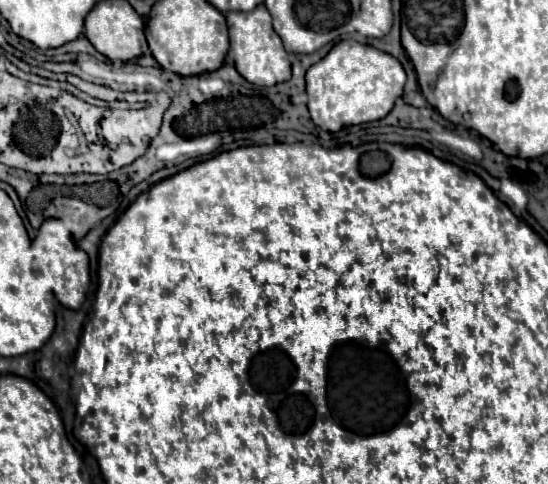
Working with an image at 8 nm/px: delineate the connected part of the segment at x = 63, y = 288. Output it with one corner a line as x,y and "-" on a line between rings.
58,218
46,220
40,226
40,230
32,242
32,252
46,266
46,276
52,282
52,292
54,292
56,300
70,310
78,310
80,304
85,300
90,283
89,259
88,254
76,246
76,242
72,240
70,230
64,226
64,222

